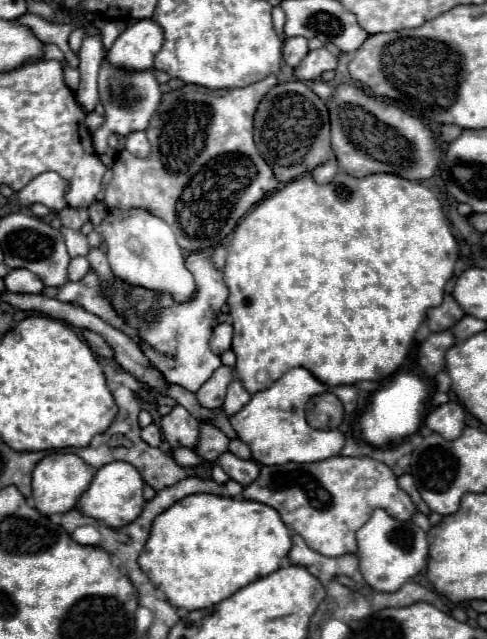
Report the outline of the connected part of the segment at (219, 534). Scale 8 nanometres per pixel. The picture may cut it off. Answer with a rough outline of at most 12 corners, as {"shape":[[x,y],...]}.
{"shape":[[201,493],[153,521],[139,565],[213,607],[281,567],[273,507]]}

